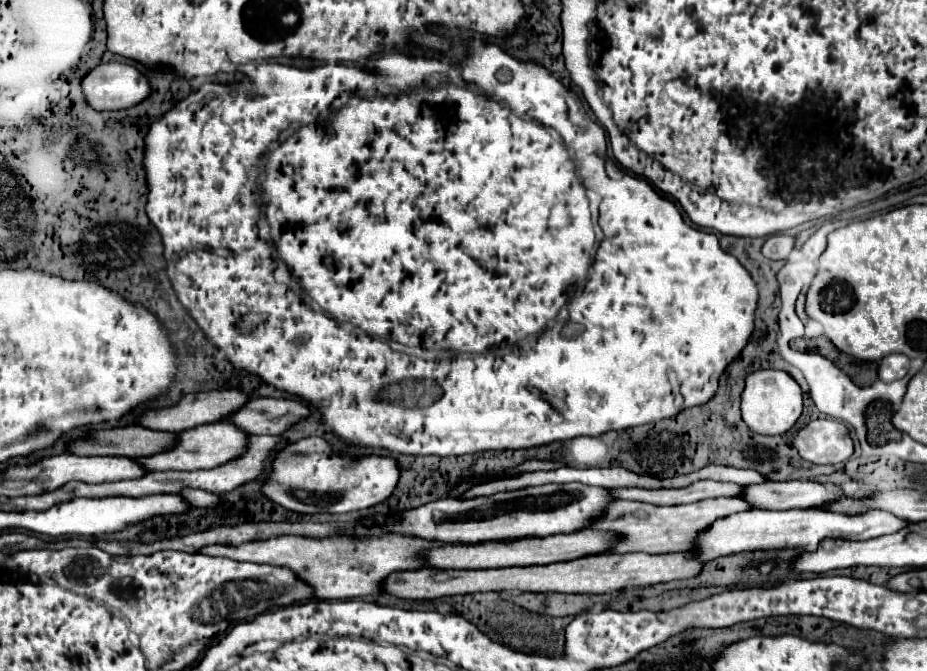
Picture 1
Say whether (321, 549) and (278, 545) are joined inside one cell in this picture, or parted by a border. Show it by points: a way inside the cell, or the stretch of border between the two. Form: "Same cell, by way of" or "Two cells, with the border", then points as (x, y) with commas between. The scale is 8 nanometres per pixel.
Same cell, by way of (300, 555)

